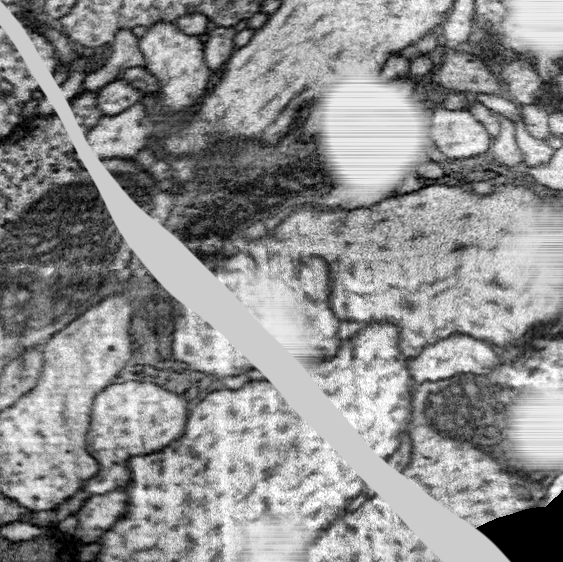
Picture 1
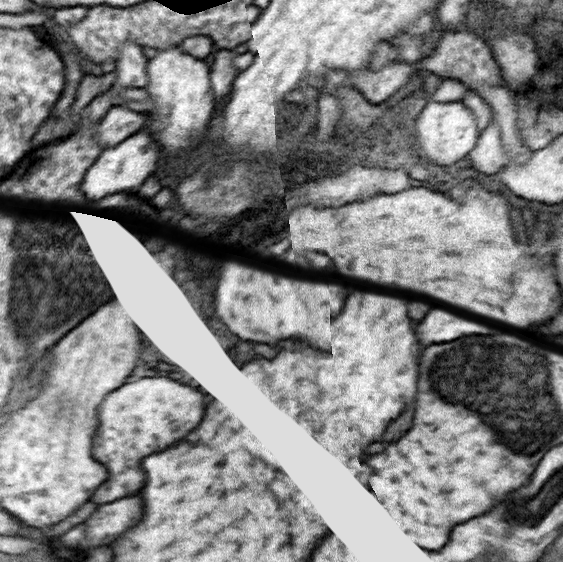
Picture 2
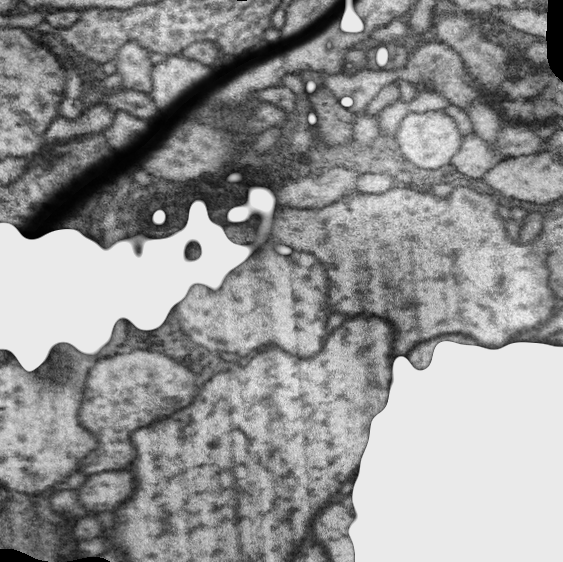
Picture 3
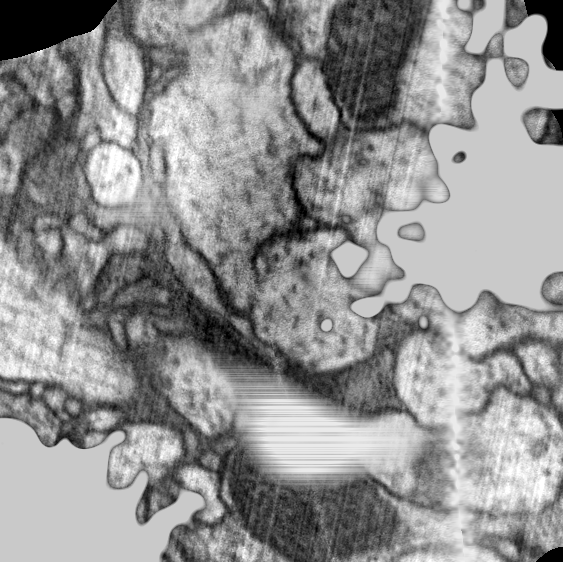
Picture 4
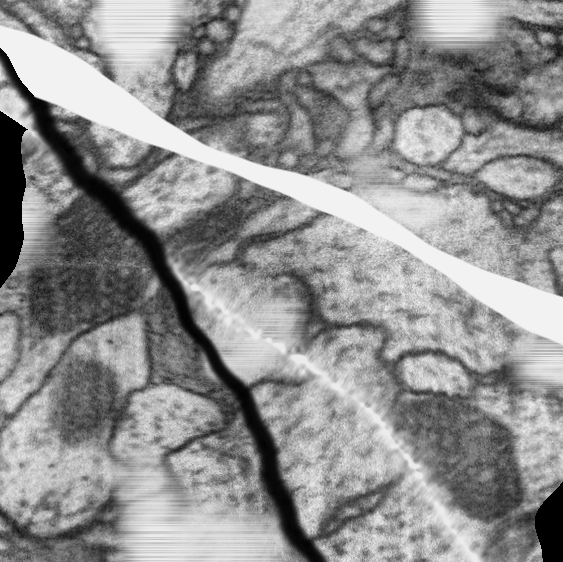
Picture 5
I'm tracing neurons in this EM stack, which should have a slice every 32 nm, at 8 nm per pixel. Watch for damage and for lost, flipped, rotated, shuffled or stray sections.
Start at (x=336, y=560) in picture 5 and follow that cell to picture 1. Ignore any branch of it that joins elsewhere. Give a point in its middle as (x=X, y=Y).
(x=487, y=441)

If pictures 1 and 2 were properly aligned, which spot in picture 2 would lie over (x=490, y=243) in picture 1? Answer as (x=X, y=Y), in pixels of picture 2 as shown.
(x=470, y=253)

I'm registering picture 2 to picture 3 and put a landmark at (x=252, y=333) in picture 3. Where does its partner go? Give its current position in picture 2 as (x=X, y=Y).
(x=283, y=322)

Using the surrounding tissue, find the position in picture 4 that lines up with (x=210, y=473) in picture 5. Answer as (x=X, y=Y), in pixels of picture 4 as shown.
(x=487, y=315)

